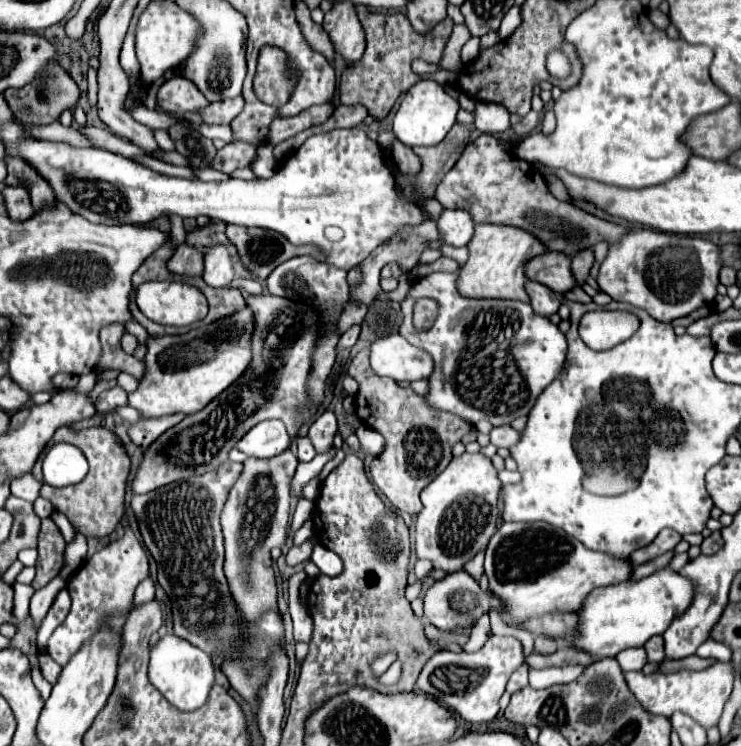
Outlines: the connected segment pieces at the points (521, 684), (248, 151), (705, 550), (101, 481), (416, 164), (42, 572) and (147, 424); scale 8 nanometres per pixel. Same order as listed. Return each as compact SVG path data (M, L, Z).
M523 664L521 668L517 668L517 672L513 672L513 676L511 676L511 680L509 680L509 684L507 684L507 692L509 694L513 694L513 692L517 692L517 690L521 690L521 688L525 688L527 684L529 684L529 680L527 680L527 666Z
M233 142L233 144L227 144L223 150L217 152L215 160L213 160L213 168L215 170L221 170L221 172L233 172L237 168L245 168L251 164L253 156L255 156L255 146L249 146L249 144L241 144L241 142Z
M721 530L713 532L709 538L705 538L705 540L701 542L701 554L715 554L719 548L723 548Z
M63 426L53 436L53 444L57 442L69 442L77 446L89 462L89 472L83 478L83 484L71 484L63 488L41 486L41 496L51 500L55 510L63 512L71 520L71 524L79 528L87 538L105 536L113 532L125 512L125 488L131 470L131 460L127 452L115 442L115 436L105 428L87 428L75 432L71 426Z
M395 140L391 154L393 154L393 160L395 160L399 172L403 172L407 176L415 176L421 170L419 156L411 148L407 148L405 144L401 144L399 140Z
M51 518L41 520L41 532L39 532L39 558L37 558L37 576L33 580L35 590L43 588L49 580L53 580L61 568L65 566L65 540L57 528L57 524Z
M171 414L171 416L161 416L161 418L143 418L135 424L131 424L127 434L129 434L131 442L145 452L165 430L173 428L181 420L183 420L183 414Z

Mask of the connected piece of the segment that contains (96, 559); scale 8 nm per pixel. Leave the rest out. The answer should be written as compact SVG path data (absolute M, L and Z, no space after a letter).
M125 532L121 542L115 542L109 550L101 550L93 554L79 572L73 574L73 578L67 584L67 590L71 594L71 610L65 618L65 622L53 632L49 638L47 652L49 656L65 666L73 652L97 630L97 626L103 622L103 616L109 614L109 624L115 630L121 630L127 618L127 610L131 608L135 586L139 586L139 576L149 576L149 562L147 553L131 532Z

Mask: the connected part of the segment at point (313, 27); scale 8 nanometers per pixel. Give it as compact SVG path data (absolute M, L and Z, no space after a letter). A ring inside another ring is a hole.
M295 2L295 14L297 14L299 28L301 28L301 32L305 34L305 40L309 42L309 46L315 48L317 52L321 52L321 54L333 64L333 60L335 60L333 42L329 40L329 36L325 34L325 30L311 20L309 8L307 8L303 2Z

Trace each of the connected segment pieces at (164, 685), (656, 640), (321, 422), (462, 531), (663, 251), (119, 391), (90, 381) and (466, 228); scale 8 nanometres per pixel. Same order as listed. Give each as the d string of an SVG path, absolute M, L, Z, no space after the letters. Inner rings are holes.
M167 634L157 644L151 646L149 660L149 682L179 710L191 712L201 708L209 696L209 688L215 684L215 668L211 656L189 644L187 640Z
M653 636L643 648L647 652L649 662L661 662L665 658L665 654L663 654L663 636Z
M323 412L309 428L309 438L313 440L313 446L317 452L323 452L333 444L333 434L337 430L337 418L333 412Z
M463 452L421 492L423 510L417 516L415 548L419 558L433 562L437 570L459 572L481 548L485 548L495 532L497 494L501 482L491 460L481 452Z
M633 228L629 230L623 240L609 248L609 254L599 270L599 286L603 292L607 292L613 300L629 302L637 308L647 310L649 316L653 316L659 322L673 322L675 318L687 316L689 312L711 306L717 296L717 284L719 284L719 270L721 260L717 256L719 248L699 236L681 236L681 234L665 234L651 228Z
M119 386L105 390L101 394L101 400L97 400L97 404L95 404L97 412L109 412L109 414L113 414L121 406L127 406L127 392Z
M91 372L89 374L82 375L79 377L79 383L74 388L74 391L80 393L88 393L93 389L94 386L95 386L95 372Z
M443 210L437 218L439 236L449 246L467 246L473 238L473 220L463 210Z

